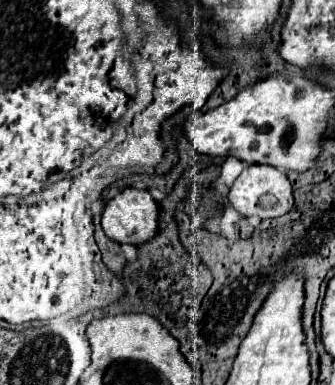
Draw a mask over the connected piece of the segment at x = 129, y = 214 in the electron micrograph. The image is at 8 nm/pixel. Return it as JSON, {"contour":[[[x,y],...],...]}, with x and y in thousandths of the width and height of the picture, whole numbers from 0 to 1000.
{"contour":[[[376,486],[310,538],[304,595],[346,631],[418,636],[466,610],[472,527],[442,496]]]}

